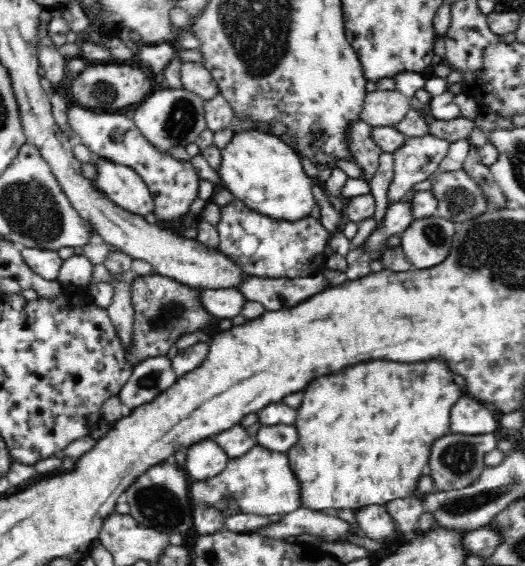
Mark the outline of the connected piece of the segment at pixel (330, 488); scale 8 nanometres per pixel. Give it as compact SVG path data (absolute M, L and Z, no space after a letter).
M369 360L359 362L355 366L349 366L336 374L324 375L315 378L303 391L302 404L297 409L296 421L298 441L297 444L286 453L293 473L301 481L301 503L307 508L319 511L333 510L357 510L359 506L367 504L383 504L416 493L418 483L423 477L423 467L428 464L432 446L437 439L450 433L450 418L453 406L462 398L461 387L455 384L455 374L449 370L449 366L443 360L429 360L429 362L389 362L389 360Z

